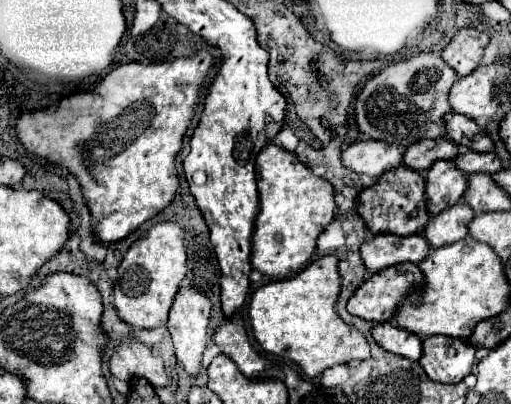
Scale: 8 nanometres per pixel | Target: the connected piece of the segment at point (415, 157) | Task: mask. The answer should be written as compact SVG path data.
M445 137L419 139L417 143L413 143L405 149L403 163L417 173L425 173L431 167L431 163L435 163L439 159L445 159L445 161L453 159L457 153L459 153L457 145Z

